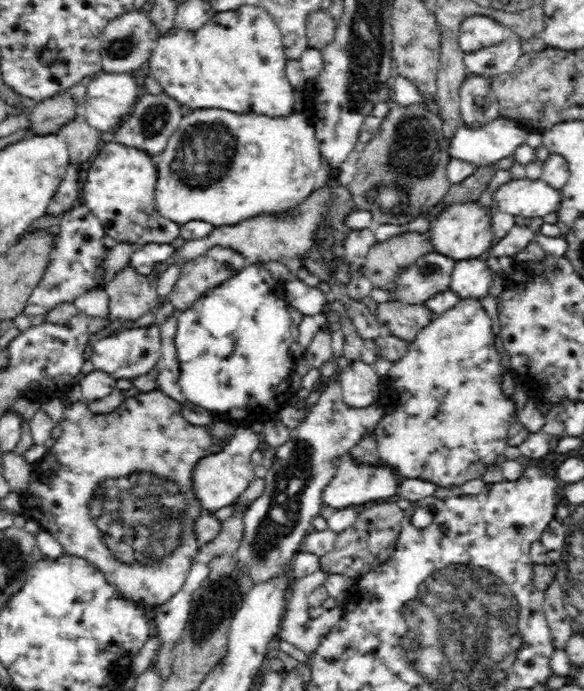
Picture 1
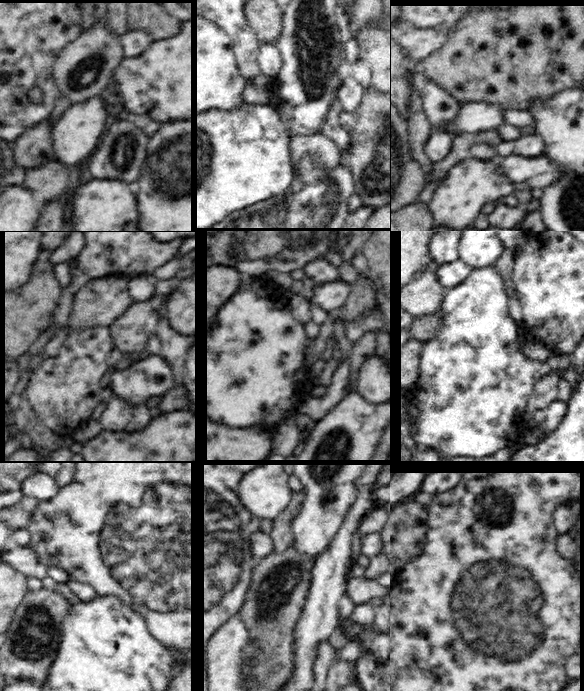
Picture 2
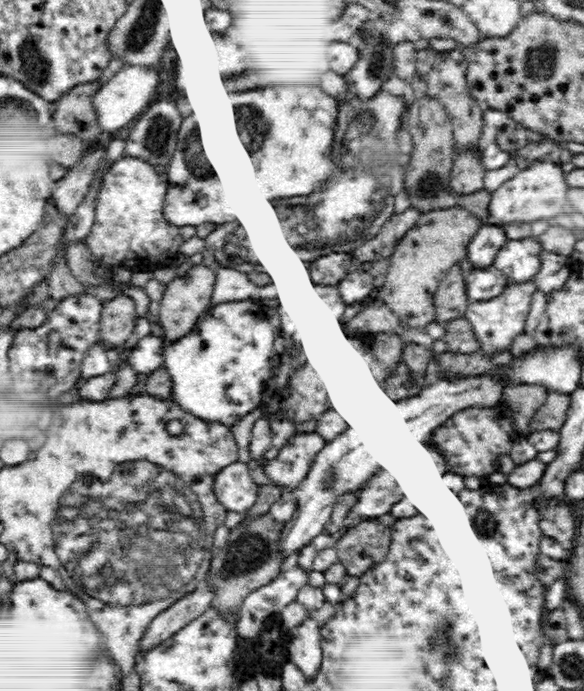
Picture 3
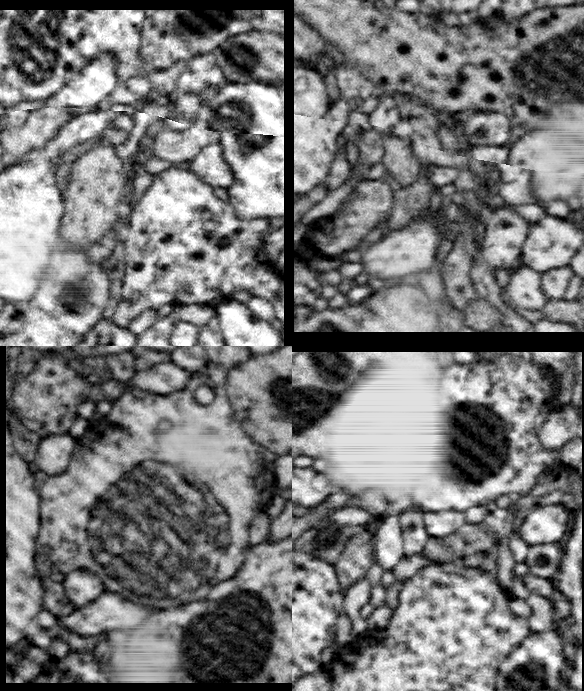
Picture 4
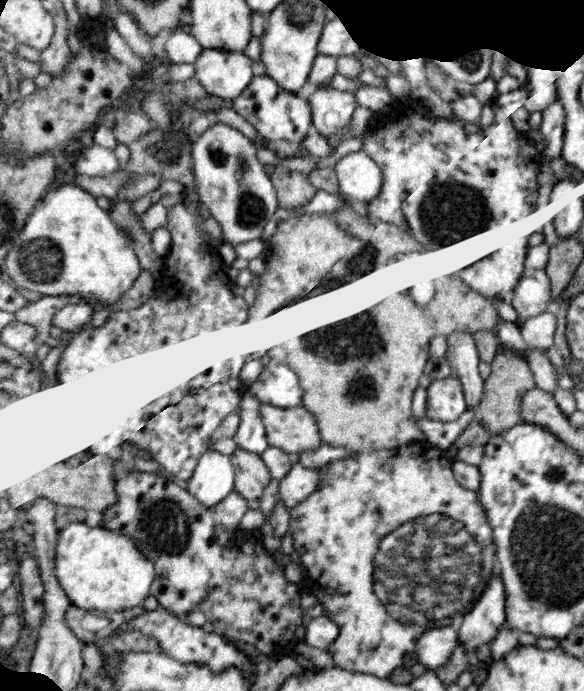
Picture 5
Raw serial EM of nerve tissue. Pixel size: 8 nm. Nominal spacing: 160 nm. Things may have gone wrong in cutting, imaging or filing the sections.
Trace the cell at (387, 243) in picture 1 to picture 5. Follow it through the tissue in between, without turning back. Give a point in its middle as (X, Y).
(359, 343)

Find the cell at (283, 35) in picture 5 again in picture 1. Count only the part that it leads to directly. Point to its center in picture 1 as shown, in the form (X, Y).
(472, 279)

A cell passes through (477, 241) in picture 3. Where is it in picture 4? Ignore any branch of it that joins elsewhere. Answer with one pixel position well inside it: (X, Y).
(504, 235)

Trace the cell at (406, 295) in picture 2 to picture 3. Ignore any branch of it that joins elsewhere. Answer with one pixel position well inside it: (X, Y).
(451, 304)

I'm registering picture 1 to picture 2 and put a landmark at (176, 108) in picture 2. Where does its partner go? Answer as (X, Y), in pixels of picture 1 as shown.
(221, 90)

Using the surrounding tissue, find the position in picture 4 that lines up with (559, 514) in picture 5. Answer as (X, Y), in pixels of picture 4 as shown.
(268, 630)

